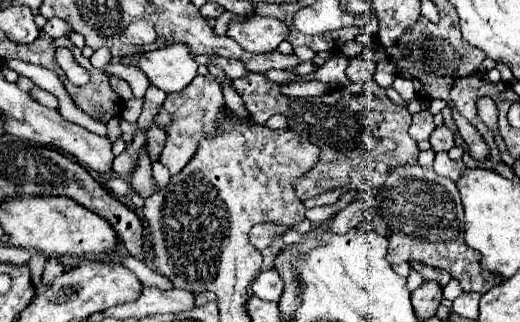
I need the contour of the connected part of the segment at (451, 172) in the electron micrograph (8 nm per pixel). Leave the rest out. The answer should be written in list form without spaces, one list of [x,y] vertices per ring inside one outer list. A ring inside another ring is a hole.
[[[437,153],[435,155],[435,163],[433,163],[433,169],[437,175],[443,175],[451,181],[459,179],[459,175],[465,171],[465,163],[463,161],[451,161],[447,153]]]

